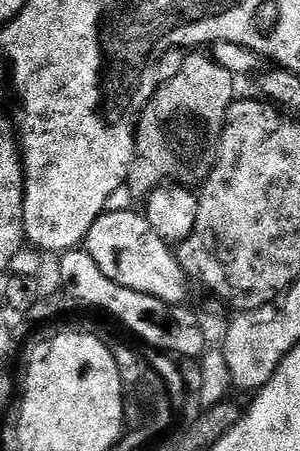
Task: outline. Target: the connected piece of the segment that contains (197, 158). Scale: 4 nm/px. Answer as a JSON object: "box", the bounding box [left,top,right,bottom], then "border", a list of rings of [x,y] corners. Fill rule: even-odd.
{"box":[127,53,235,197],"border":[[[201,53],[186,54],[183,69],[179,69],[179,74],[175,77],[160,84],[153,99],[141,114],[136,130],[137,151],[127,180],[128,190],[133,190],[137,195],[148,197],[158,187],[172,183],[186,188],[200,185],[217,164],[217,152],[221,150],[221,134],[225,132],[227,109],[235,102],[235,76],[232,71],[214,61],[212,54],[197,54]]]}

